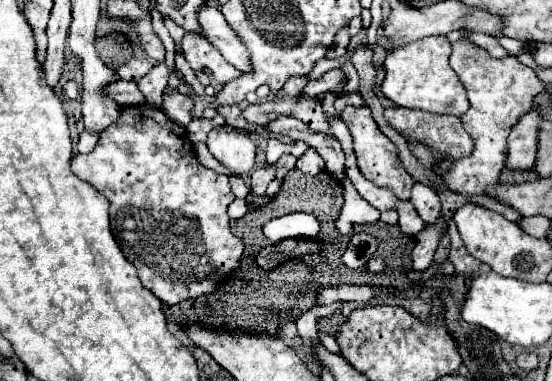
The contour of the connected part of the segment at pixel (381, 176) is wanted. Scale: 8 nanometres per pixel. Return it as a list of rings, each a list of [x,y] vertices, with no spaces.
[[[348,105],[342,111],[342,121],[348,125],[352,137],[354,137],[354,151],[358,157],[358,167],[362,171],[362,175],[366,179],[370,179],[374,185],[382,185],[382,187],[390,187],[398,199],[410,199],[410,189],[416,183],[412,175],[406,173],[406,169],[402,167],[396,147],[394,143],[378,129],[376,121],[372,119],[372,113],[368,107],[352,107]]]

